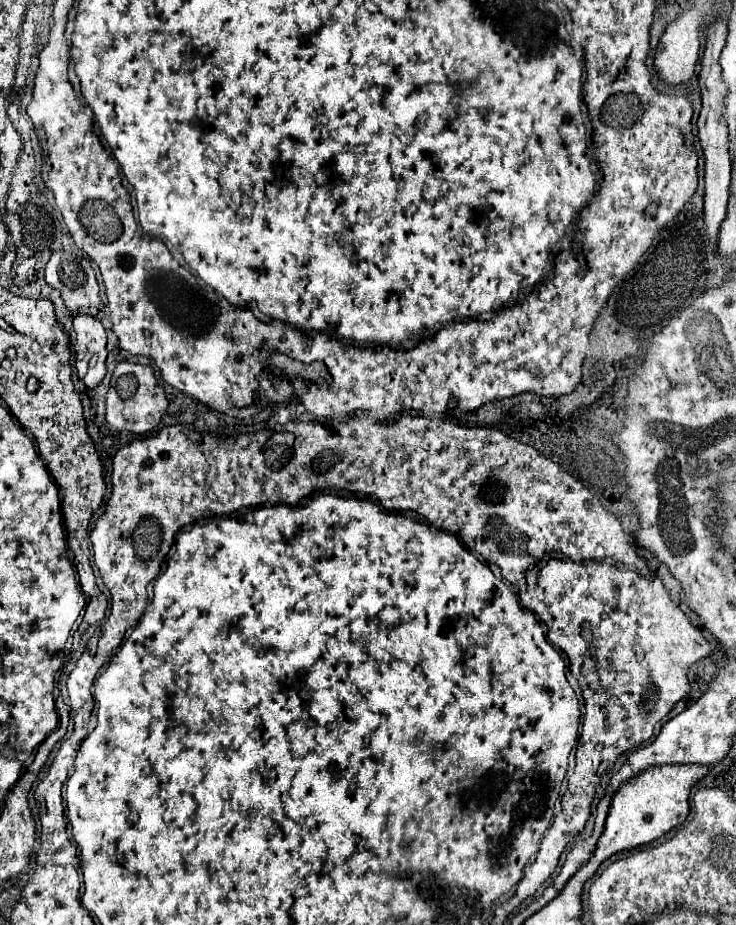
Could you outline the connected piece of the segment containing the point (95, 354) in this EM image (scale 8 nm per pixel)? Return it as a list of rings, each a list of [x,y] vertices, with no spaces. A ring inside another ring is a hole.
[[[79,314],[73,318],[75,330],[75,368],[79,380],[87,388],[95,388],[105,376],[107,358],[107,338],[101,322],[89,314]]]

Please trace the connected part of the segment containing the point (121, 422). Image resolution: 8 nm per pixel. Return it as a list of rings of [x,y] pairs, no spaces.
[[[121,362],[113,372],[111,384],[113,388],[109,388],[107,392],[107,414],[105,414],[107,424],[117,432],[131,432],[137,436],[149,434],[161,422],[169,406],[163,388],[157,384],[153,376],[153,370],[149,366]]]

